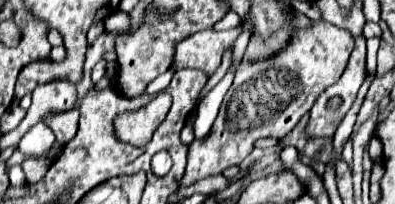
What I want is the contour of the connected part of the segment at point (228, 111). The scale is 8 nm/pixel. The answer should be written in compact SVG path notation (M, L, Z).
M321 20L309 28L295 28L289 42L265 60L243 60L209 136L189 146L189 162L181 186L191 186L205 176L221 174L229 166L239 166L259 138L287 136L313 108L323 88L329 88L341 78L351 50L351 32Z

